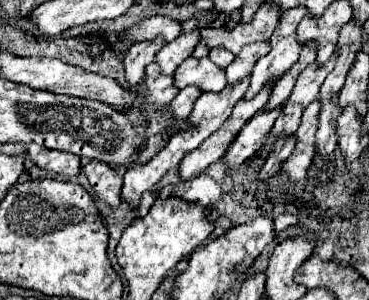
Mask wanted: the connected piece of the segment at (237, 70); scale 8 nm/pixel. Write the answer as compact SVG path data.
M253 43L253 45L245 45L241 49L241 53L235 57L235 61L225 69L227 75L227 85L235 85L237 81L241 81L243 77L247 77L255 65L255 61L259 57L263 57L269 51L269 43Z

